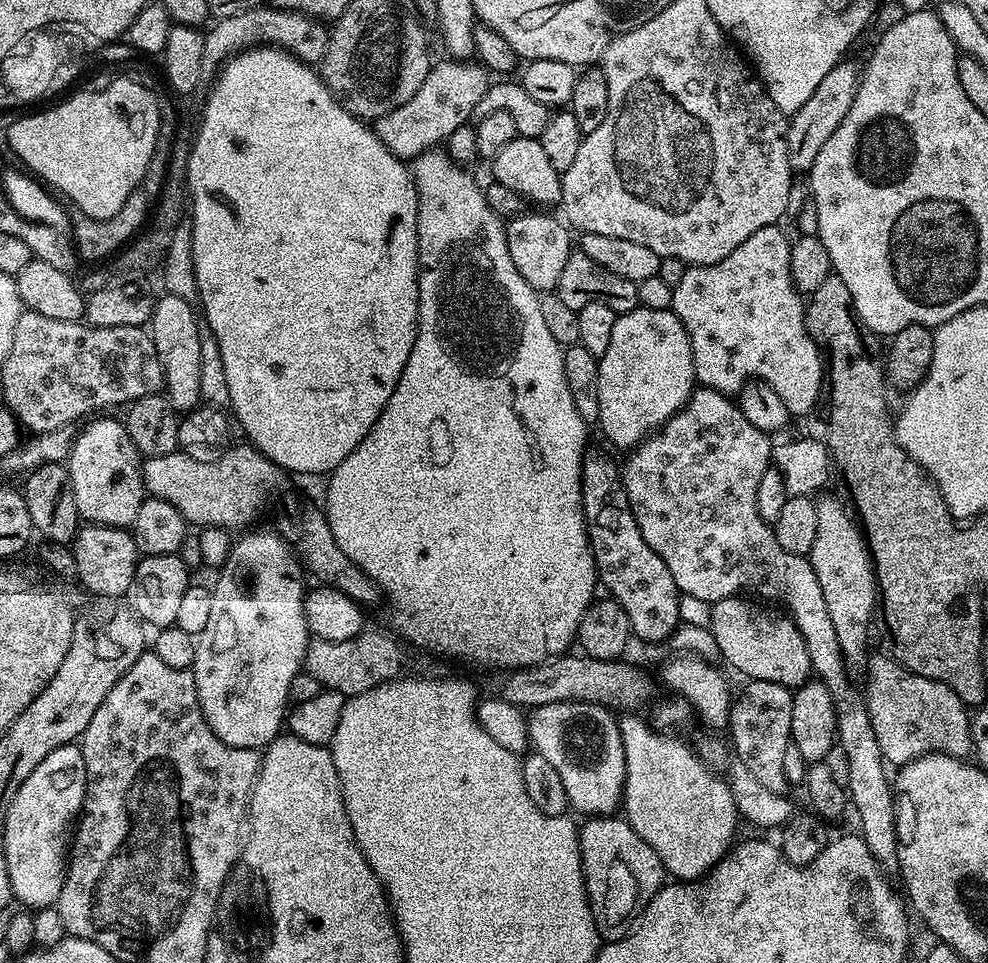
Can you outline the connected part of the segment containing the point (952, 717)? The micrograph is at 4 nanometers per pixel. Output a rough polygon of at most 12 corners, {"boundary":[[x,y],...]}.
{"boundary":[[873,655],[868,717],[885,761],[971,757],[950,686]]}

